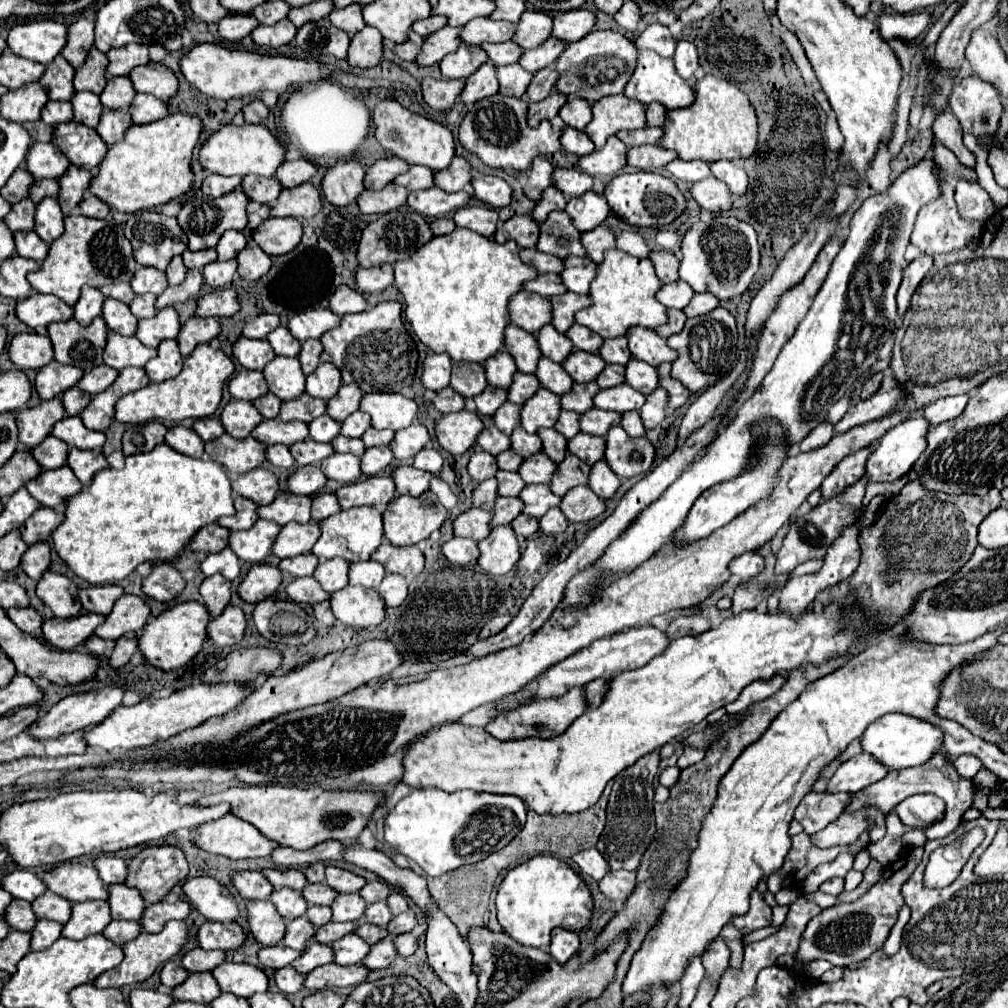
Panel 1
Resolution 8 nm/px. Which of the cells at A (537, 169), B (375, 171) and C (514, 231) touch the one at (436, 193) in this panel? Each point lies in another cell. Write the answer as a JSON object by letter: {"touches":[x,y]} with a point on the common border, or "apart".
{"A":"apart","B":"apart","C":"apart"}

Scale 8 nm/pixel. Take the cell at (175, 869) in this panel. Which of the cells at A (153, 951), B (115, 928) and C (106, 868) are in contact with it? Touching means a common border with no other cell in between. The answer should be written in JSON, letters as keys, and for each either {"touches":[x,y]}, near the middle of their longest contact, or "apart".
{"A":"apart","B":"apart","C":{"touches":[125,871]}}

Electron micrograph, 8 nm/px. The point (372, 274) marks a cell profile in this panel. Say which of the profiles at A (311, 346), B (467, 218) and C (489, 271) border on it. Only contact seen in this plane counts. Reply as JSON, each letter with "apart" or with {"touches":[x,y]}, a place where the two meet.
{"A":"apart","B":"apart","C":{"touches":[393,275]}}

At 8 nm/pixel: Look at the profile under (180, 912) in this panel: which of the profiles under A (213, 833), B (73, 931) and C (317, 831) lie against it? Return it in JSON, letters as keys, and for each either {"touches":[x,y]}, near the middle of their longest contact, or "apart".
{"A":"apart","B":"apart","C":"apart"}

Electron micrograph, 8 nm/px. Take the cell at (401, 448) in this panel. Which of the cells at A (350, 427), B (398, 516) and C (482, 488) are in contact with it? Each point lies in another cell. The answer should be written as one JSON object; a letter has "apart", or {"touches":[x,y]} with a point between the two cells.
{"A":"apart","B":"apart","C":"apart"}

